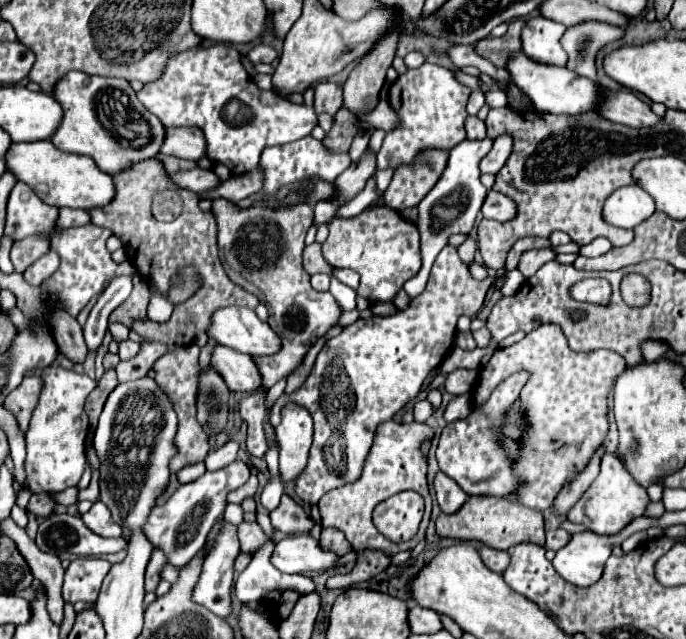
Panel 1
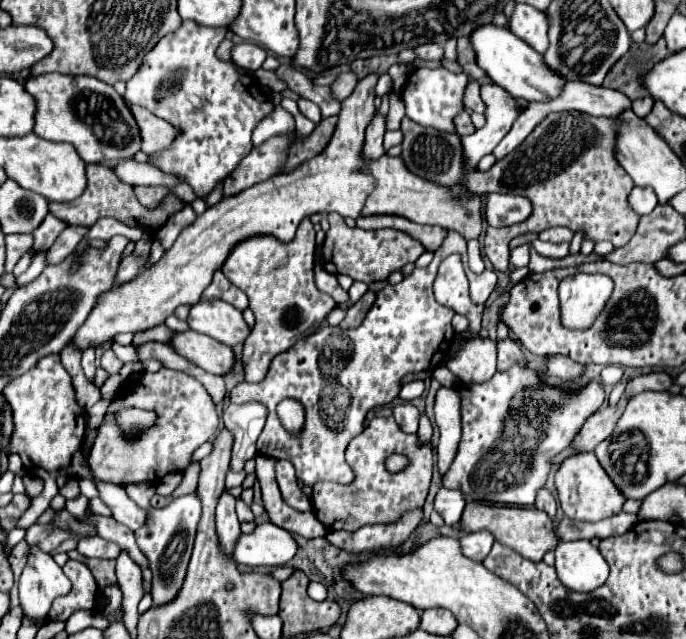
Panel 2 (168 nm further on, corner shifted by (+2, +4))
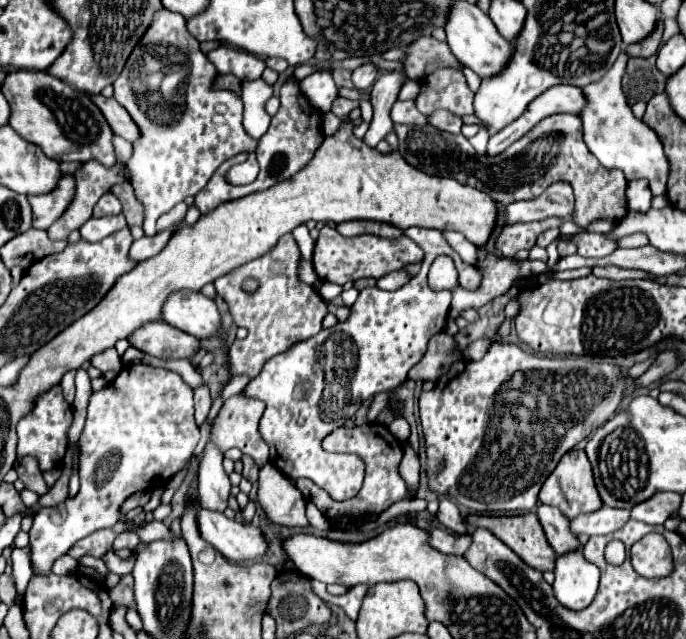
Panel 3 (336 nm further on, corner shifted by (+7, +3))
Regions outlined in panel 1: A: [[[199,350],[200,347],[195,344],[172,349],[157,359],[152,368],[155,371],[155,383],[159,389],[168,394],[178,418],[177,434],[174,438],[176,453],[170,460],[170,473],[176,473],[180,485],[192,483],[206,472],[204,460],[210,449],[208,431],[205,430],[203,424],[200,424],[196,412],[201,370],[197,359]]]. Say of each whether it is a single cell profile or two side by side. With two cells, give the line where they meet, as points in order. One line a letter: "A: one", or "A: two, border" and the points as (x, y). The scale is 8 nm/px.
A: two, border (203, 462), (186, 464), (176, 473)

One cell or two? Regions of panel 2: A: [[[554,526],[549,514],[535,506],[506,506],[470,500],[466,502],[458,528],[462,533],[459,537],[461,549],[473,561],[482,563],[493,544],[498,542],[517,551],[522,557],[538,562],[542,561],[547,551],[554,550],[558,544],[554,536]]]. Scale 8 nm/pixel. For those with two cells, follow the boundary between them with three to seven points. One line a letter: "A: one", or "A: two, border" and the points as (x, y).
A: two, border (462, 533), (485, 529), (491, 533), (496, 541)

